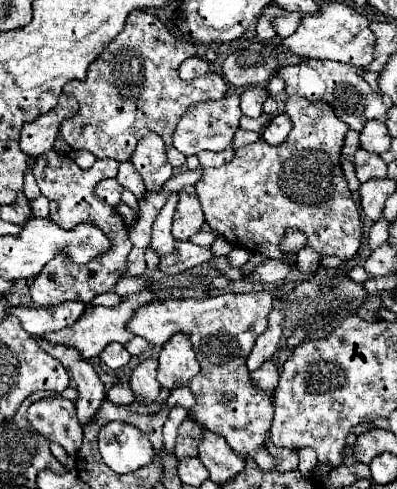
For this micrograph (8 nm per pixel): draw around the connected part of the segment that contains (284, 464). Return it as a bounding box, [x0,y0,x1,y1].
[266,433,298,472]

